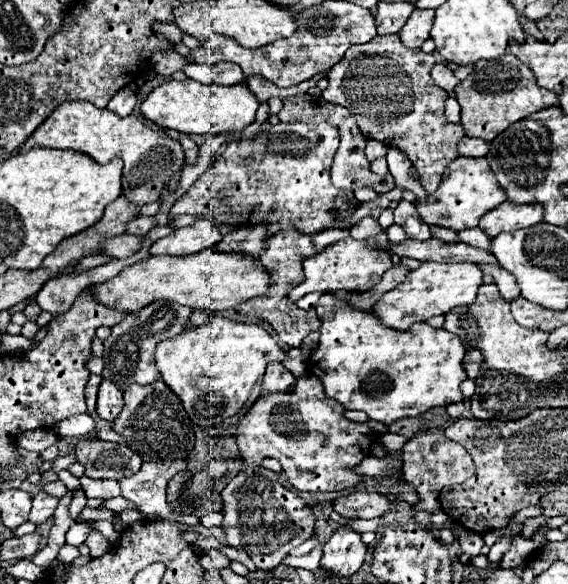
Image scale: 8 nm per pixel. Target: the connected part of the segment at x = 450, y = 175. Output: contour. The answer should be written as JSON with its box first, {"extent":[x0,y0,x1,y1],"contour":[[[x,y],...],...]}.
{"extent":[417,156,507,232],"contour":[[[459,156],[447,166],[439,188],[433,194],[429,194],[427,202],[417,204],[417,212],[423,222],[435,224],[435,226],[445,226],[445,228],[451,228],[457,232],[457,230],[477,226],[481,216],[487,210],[499,206],[505,200],[507,200],[507,194],[503,194],[503,188],[495,180],[495,174],[491,172],[487,158]]]}

